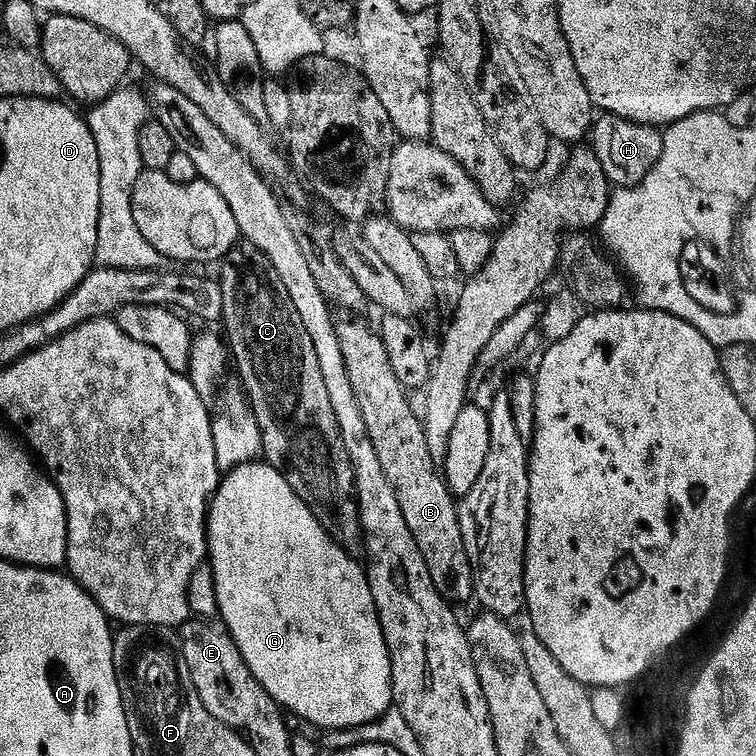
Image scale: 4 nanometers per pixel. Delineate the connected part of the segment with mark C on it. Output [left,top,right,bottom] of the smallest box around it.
[218,242,362,546]

